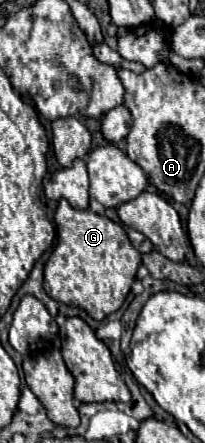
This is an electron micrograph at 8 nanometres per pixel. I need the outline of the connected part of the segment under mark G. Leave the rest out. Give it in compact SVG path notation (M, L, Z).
M65 199L59 201L59 207L55 211L55 225L57 225L57 245L45 263L43 287L47 295L59 303L87 311L97 321L105 319L105 315L109 313L115 313L123 305L125 297L129 295L137 269L141 265L141 253L131 245L123 225L111 219L105 219L101 215L95 215L89 209L85 211L73 209Z

